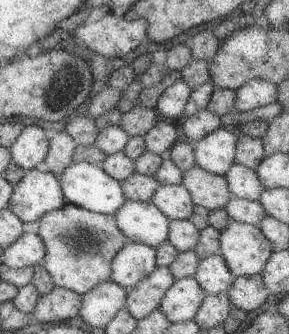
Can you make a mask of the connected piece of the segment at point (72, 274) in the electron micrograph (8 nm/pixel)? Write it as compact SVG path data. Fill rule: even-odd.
M65 202L57 210L47 211L41 219L22 224L22 230L36 233L43 240L45 255L37 266L47 271L55 286L79 295L108 279L112 257L127 242L116 228L112 214L95 214Z

